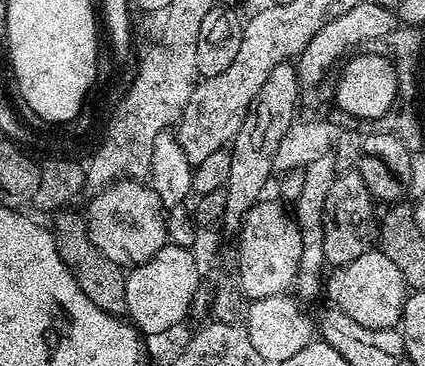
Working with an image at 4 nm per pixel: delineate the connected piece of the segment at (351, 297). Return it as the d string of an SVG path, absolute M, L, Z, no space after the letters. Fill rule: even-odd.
M378 248L366 250L357 260L347 266L340 266L325 278L325 294L349 320L365 324L367 328L396 329L403 321L403 305L407 302L409 287L401 276L401 268L382 254Z

